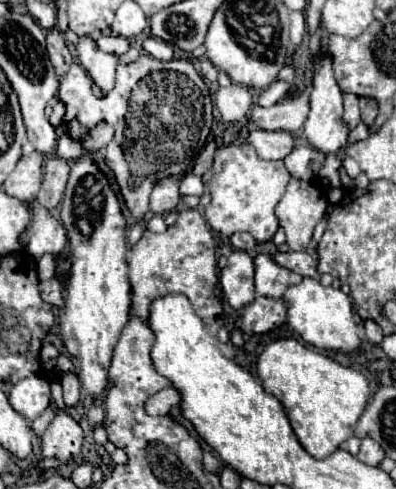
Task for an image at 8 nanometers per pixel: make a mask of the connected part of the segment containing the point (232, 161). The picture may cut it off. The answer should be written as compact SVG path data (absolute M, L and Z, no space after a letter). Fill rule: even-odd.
M230 144L224 148L218 148L214 154L212 168L202 176L204 180L204 192L212 196L212 202L206 206L204 216L214 232L222 232L224 236L232 236L234 232L248 232L254 236L256 242L270 242L272 236L278 230L278 216L276 216L276 204L286 192L286 184L290 180L290 172L286 170L284 162L268 162L258 158L254 146L250 144Z

